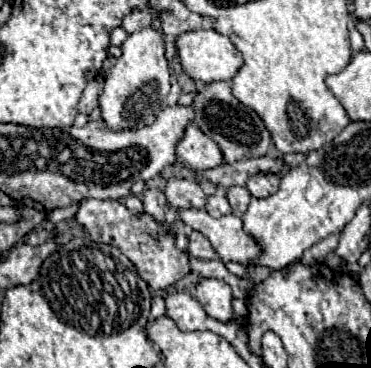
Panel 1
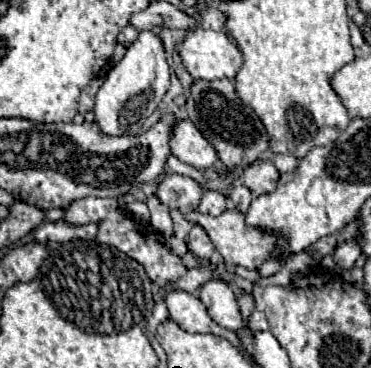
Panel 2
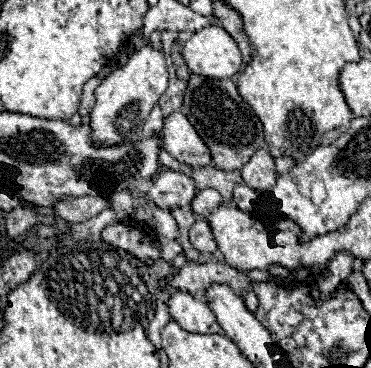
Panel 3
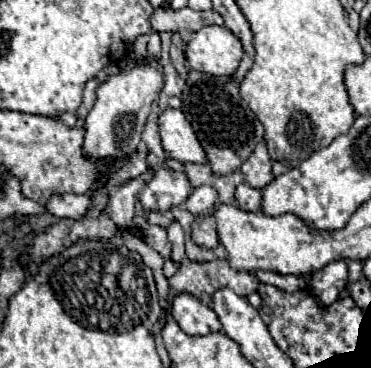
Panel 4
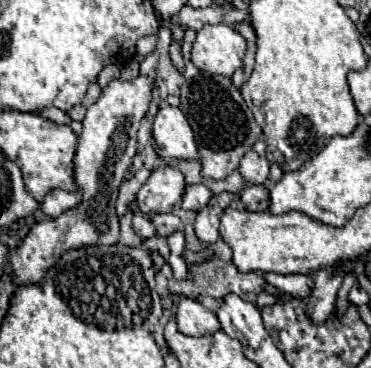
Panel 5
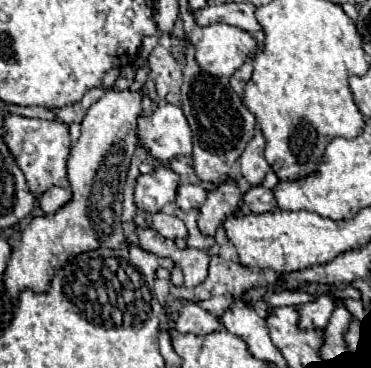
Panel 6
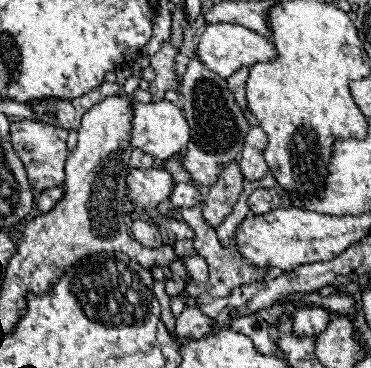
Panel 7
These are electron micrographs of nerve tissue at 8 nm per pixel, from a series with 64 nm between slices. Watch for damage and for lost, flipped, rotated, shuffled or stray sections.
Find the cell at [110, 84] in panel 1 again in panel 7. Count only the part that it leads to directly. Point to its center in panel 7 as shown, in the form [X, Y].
[91, 219]

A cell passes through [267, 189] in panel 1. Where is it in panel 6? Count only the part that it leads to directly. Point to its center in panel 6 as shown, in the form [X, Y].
[253, 166]

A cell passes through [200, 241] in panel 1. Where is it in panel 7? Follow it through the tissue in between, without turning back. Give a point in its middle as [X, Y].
[223, 198]

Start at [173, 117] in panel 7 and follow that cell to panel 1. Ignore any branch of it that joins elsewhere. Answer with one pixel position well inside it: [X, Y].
[197, 150]

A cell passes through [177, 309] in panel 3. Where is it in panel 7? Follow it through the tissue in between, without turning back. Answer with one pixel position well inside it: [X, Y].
[192, 324]

